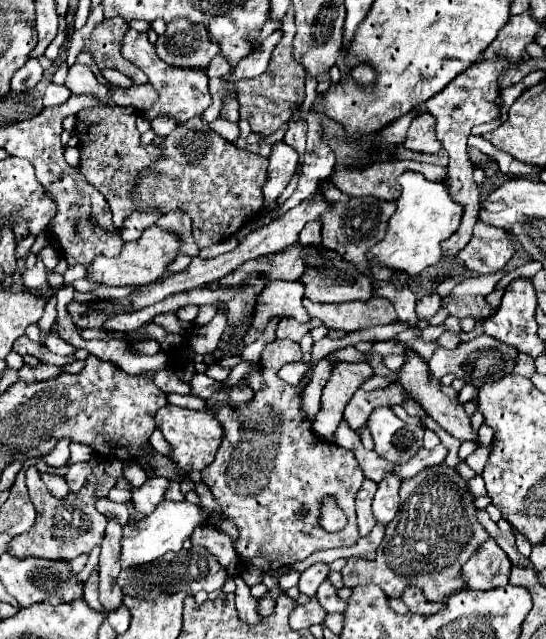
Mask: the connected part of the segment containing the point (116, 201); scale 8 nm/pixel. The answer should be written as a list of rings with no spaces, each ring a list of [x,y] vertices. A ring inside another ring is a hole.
[[[85,107],[75,115],[75,133],[79,137],[81,153],[81,175],[91,183],[107,201],[113,223],[123,225],[123,219],[133,213],[133,203],[129,201],[129,189],[133,179],[137,179],[139,169],[145,169],[161,147],[143,145],[139,141],[141,133],[135,127],[135,107]]]

